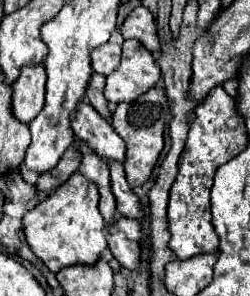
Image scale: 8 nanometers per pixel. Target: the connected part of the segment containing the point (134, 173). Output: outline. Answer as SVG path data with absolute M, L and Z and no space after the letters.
M149 89L137 101L119 103L117 109L113 111L111 125L127 145L123 167L125 167L125 175L131 187L139 187L149 179L157 163L157 157L163 149L163 131L167 125L167 117L169 117L169 103L167 103L165 91L157 91L157 89Z

